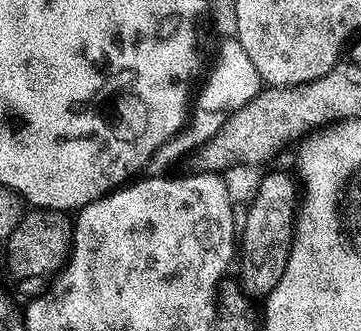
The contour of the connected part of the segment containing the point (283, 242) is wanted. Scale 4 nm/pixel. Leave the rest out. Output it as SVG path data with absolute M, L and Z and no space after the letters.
M270 172L258 184L254 197L250 200L250 209L246 212L246 221L240 224L240 264L242 276L240 283L243 291L251 297L265 298L280 282L284 275L284 266L294 241L294 225L298 219L300 207L300 184L286 172Z

